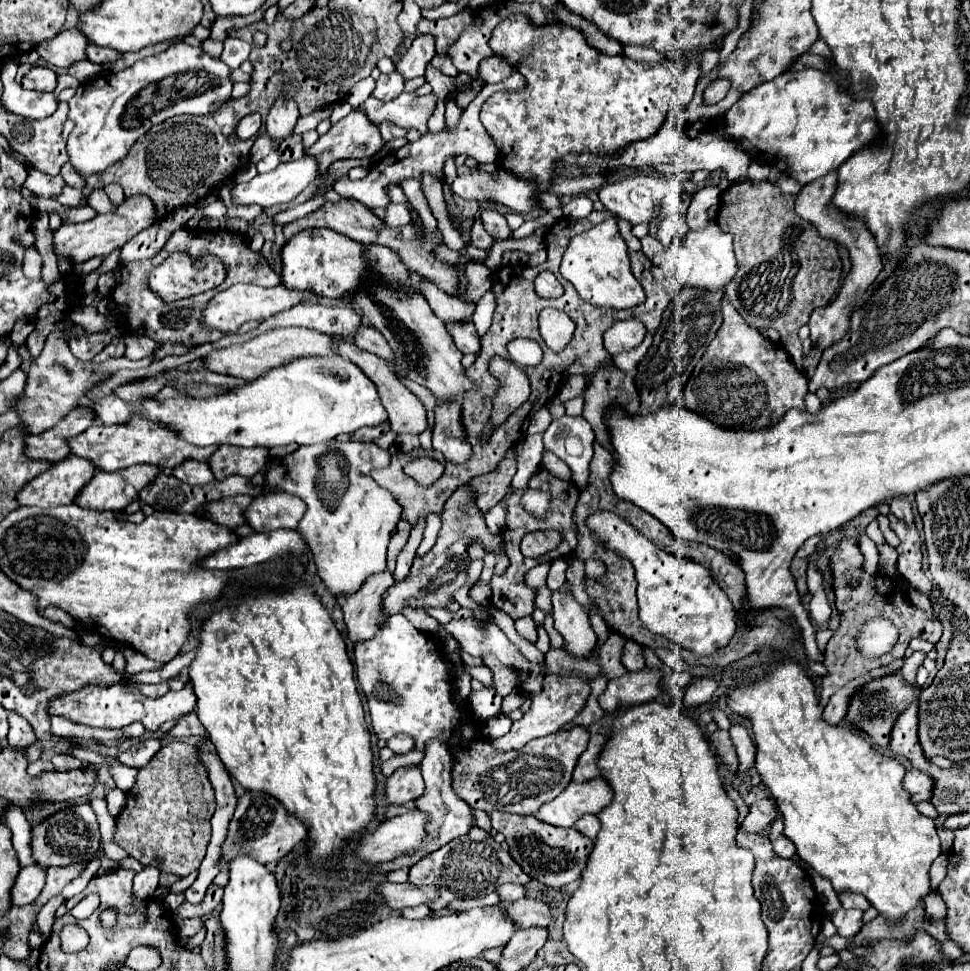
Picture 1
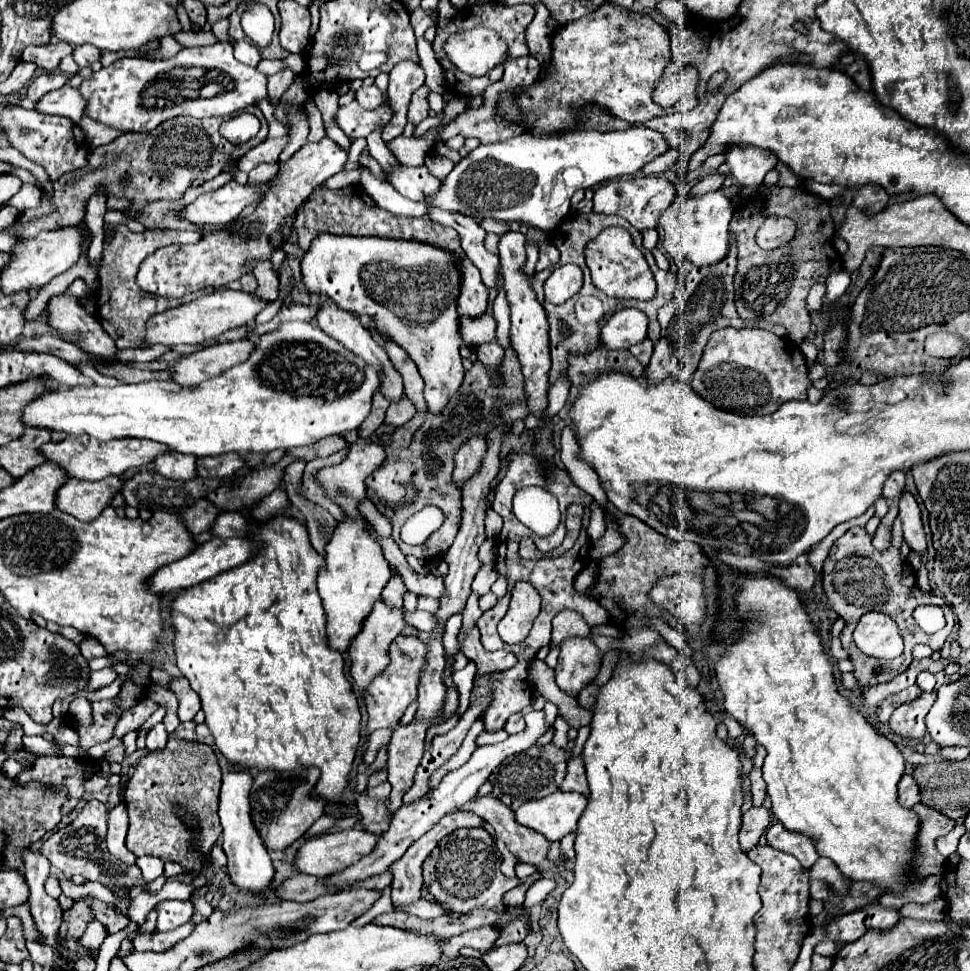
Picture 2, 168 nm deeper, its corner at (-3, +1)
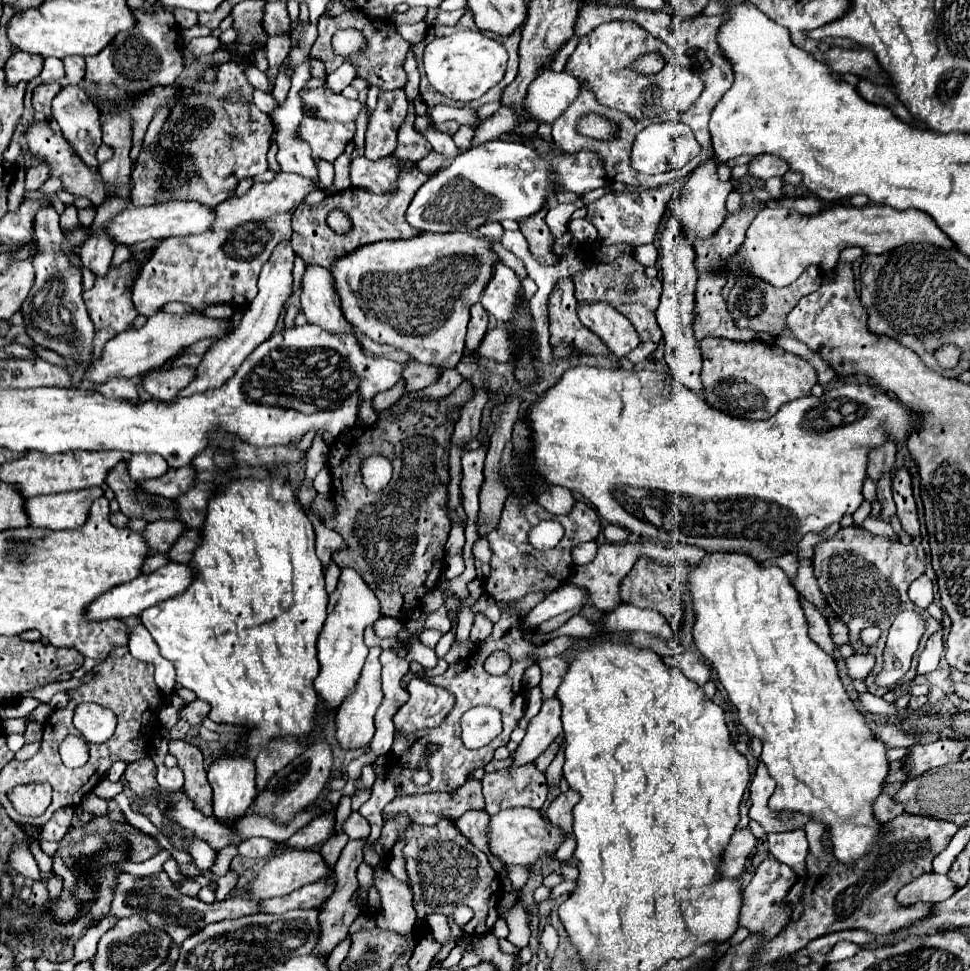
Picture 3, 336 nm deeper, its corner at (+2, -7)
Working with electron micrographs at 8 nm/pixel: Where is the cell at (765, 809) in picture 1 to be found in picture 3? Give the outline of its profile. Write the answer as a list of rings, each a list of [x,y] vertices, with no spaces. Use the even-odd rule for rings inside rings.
[[[750,828],[736,830],[732,834],[730,844],[726,846],[726,854],[722,858],[722,874],[726,876],[740,876],[744,872],[746,860],[750,858],[752,850],[758,846],[758,840],[750,832]]]

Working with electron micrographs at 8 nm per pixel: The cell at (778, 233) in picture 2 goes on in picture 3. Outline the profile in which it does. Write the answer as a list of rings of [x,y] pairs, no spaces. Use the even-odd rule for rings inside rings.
[[[840,204],[824,208],[818,216],[806,216],[796,210],[784,208],[762,208],[752,220],[744,244],[740,246],[736,256],[730,258],[726,268],[728,272],[736,272],[748,262],[750,274],[756,274],[762,280],[782,288],[794,282],[808,264],[822,266],[830,272],[838,262],[840,250],[848,246],[860,246],[864,254],[886,254],[896,246],[922,242],[930,242],[942,248],[954,248],[952,240],[936,226],[936,222],[916,208],[896,210],[880,204],[854,208]]]

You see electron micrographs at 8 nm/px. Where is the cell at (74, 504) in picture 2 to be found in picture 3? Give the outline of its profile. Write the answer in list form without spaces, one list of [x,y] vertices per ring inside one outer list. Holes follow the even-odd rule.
[[[102,488],[66,492],[66,494],[46,494],[26,500],[26,514],[30,526],[40,528],[80,528],[90,512],[90,506],[104,492]]]

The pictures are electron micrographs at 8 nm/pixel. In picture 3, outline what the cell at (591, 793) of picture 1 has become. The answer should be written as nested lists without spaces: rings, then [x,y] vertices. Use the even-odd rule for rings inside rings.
[[[506,808],[490,818],[490,850],[498,856],[506,866],[526,864],[532,866],[540,860],[540,856],[552,856],[558,846],[568,838],[560,826],[550,822],[550,818],[542,810],[534,808]]]

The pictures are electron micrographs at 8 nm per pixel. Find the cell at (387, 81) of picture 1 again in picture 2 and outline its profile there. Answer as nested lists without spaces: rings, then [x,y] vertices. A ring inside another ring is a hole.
[[[373,84],[373,86],[369,86],[369,88],[359,88],[357,90],[357,102],[365,108],[365,110],[375,110],[375,108],[379,108],[381,104],[383,104],[383,94],[381,94],[381,90]]]

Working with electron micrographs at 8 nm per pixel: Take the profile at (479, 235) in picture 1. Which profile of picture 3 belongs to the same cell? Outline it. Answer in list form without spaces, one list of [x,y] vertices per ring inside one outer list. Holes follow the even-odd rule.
[[[490,222],[490,224],[480,226],[480,228],[478,228],[478,232],[480,232],[480,234],[482,234],[486,240],[494,242],[494,240],[500,240],[500,236],[502,236],[504,228],[502,228],[498,222]]]

